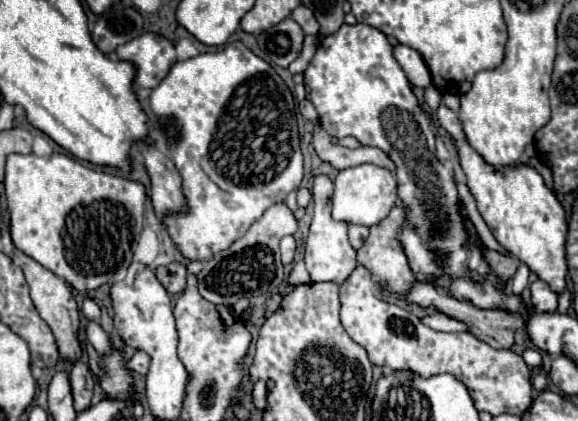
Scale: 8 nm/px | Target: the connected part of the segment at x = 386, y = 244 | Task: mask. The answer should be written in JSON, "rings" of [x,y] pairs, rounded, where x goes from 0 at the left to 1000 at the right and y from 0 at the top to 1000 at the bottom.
{"rings":[[[680,494],[676,508],[673,508],[663,527],[642,537],[638,565],[635,565],[631,580],[618,594],[618,622],[642,646],[645,675],[649,675],[652,684],[670,684],[673,694],[683,694],[683,698],[704,698],[704,694],[711,689],[711,679],[725,670],[725,665],[718,660],[715,641],[708,637],[704,603],[701,603],[701,594],[697,594],[697,584],[694,584],[694,570],[690,570],[690,546],[694,546],[701,518],[704,518],[704,508],[701,508],[697,494]]]}

